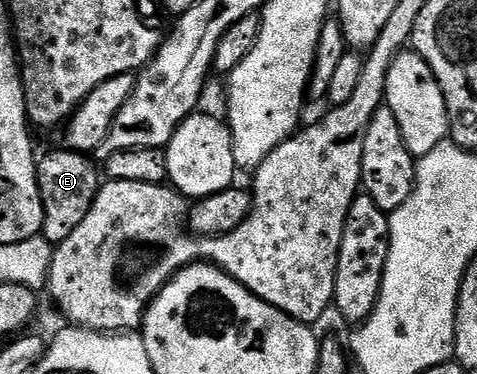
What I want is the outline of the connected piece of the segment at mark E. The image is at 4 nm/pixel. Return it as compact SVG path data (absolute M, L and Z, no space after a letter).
M74 150L62 151L51 152L44 160L42 157L35 169L43 203L43 231L41 234L52 246L65 242L65 238L69 238L69 234L73 234L73 230L77 230L81 218L85 218L85 214L93 206L101 187L100 169L99 172L95 169L96 161L90 155Z

